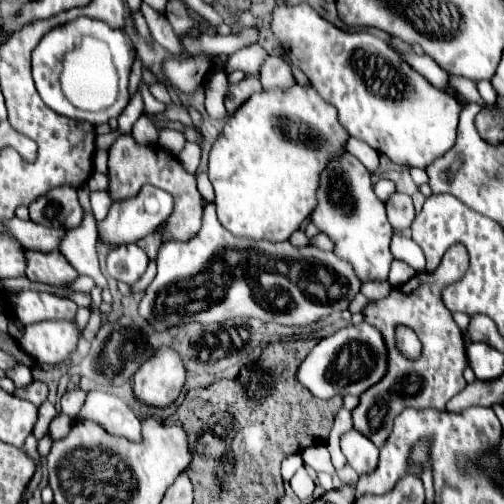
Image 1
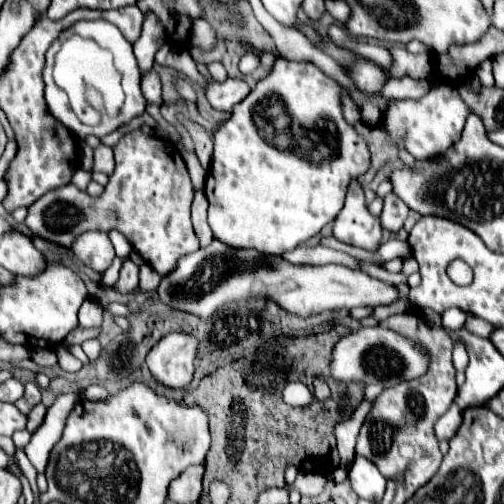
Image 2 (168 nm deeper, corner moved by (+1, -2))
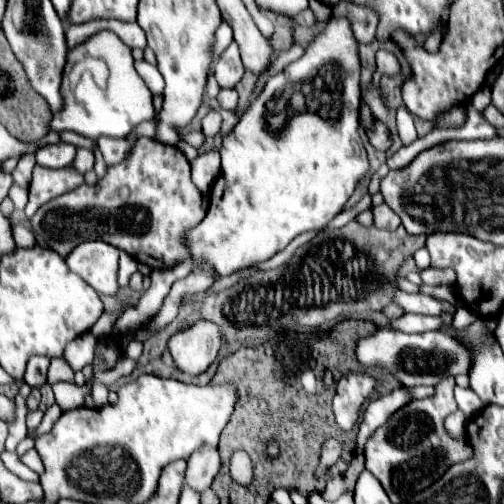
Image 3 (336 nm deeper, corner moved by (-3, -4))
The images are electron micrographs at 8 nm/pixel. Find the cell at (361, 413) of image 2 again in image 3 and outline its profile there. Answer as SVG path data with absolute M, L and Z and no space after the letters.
M394 390L394 392L390 392L390 394L380 396L378 400L372 400L372 402L368 404L368 408L364 410L364 416L362 416L362 422L360 422L358 448L356 448L356 452L362 454L362 448L364 448L364 442L368 440L368 436L370 436L378 426L382 426L392 412L396 412L398 408L402 408L402 406L408 404L408 402L410 402L410 396L408 396L404 390Z

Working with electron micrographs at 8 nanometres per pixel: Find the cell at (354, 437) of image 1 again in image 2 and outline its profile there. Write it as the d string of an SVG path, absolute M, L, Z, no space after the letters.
M358 454L350 466L350 484L358 498L370 502L380 502L386 490L386 478L370 460L364 460L364 456Z

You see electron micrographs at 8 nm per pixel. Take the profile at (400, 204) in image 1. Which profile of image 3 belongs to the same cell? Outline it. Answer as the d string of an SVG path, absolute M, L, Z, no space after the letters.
M388 204L374 206L374 226L384 228L384 230L396 230L400 226L400 216L390 210Z

